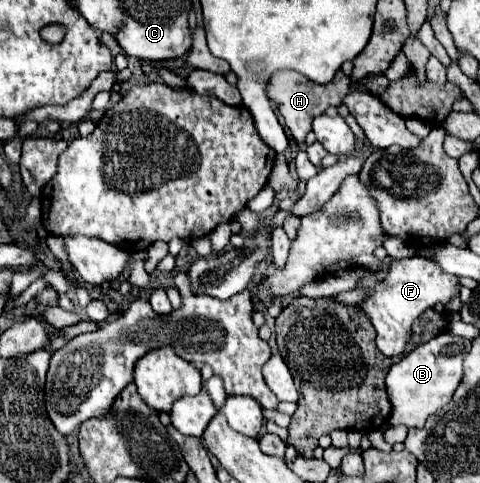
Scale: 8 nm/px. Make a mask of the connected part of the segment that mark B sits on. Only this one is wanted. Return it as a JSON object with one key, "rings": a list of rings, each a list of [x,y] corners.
{"rings":[[[443,332],[429,342],[417,346],[413,352],[395,362],[385,378],[387,396],[391,398],[389,424],[403,424],[407,428],[423,428],[425,420],[445,406],[463,378],[463,352],[459,348],[459,336]]]}

